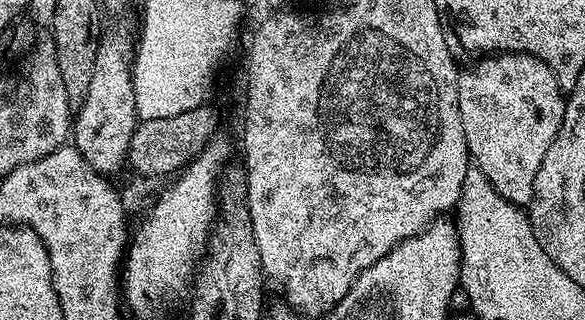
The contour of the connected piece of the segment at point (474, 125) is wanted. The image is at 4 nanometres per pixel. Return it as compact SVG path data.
M504 52L479 58L475 65L466 72L459 73L459 109L461 126L465 130L467 155L474 167L485 174L487 181L511 204L530 205L535 193L537 170L545 158L545 150L558 134L563 121L565 94L559 89L557 78L541 58L524 52Z

